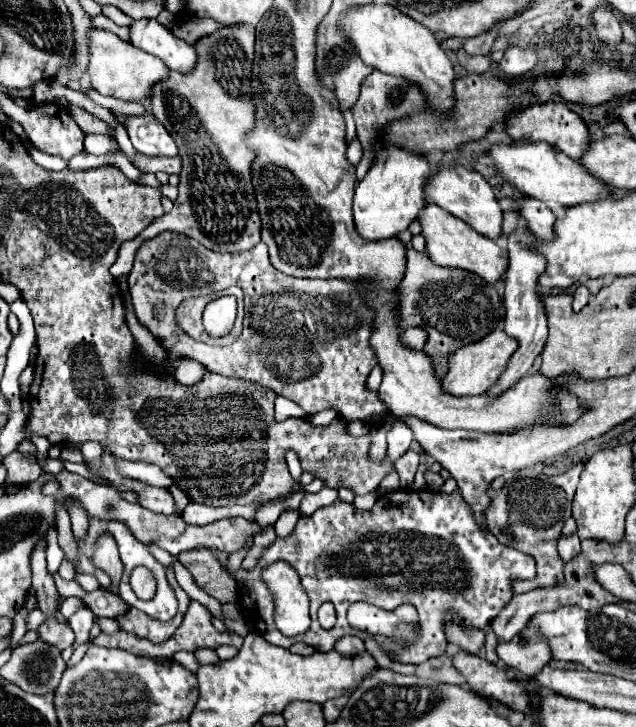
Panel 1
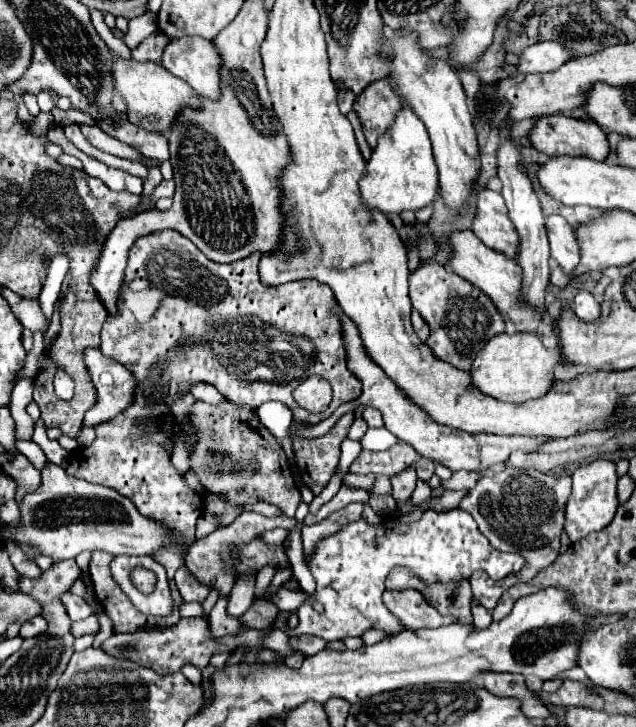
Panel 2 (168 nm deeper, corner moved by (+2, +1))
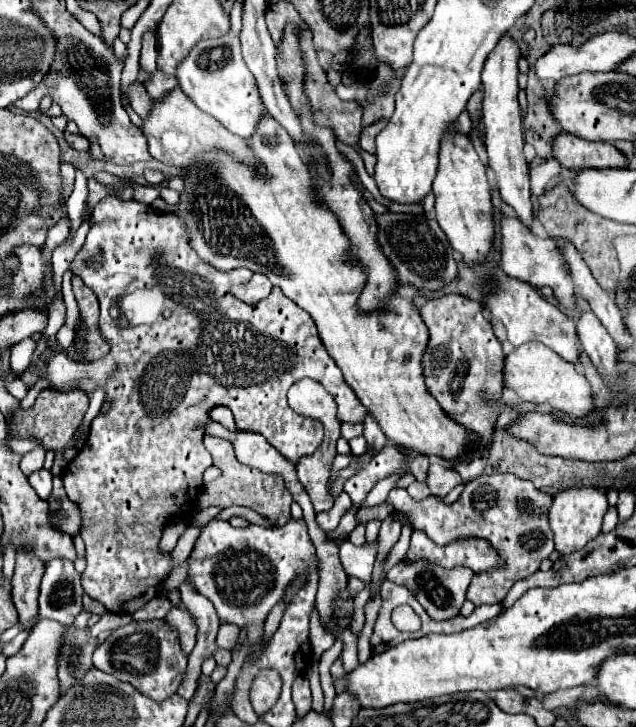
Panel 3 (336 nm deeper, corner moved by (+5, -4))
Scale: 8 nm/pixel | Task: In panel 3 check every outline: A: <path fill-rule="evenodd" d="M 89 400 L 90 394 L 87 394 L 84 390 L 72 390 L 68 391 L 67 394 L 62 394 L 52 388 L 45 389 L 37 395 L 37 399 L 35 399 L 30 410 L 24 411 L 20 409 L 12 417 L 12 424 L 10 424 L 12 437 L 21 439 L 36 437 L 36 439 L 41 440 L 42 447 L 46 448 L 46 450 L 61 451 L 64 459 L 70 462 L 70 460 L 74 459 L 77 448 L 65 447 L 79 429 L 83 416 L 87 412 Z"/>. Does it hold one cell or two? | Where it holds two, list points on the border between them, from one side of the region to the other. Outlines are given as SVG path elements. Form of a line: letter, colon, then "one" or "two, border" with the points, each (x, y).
A: one

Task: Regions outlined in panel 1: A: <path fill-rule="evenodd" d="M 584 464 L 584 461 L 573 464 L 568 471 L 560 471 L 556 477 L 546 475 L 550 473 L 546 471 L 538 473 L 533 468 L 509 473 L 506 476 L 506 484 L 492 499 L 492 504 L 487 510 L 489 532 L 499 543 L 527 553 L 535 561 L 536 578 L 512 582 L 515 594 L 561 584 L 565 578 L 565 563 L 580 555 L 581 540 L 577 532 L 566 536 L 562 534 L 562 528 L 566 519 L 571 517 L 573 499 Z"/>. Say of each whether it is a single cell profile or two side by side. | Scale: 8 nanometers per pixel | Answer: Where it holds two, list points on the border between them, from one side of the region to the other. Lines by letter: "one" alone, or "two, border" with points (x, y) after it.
A: two, border (561, 533), (556, 540), (556, 549), (564, 564)

